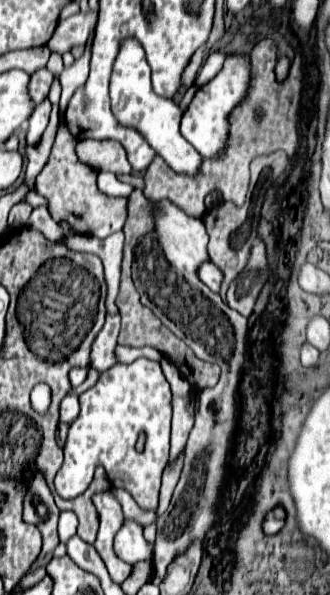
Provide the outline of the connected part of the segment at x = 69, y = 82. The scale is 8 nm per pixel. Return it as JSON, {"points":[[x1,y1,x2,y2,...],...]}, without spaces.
{"points":[[94,31,86,42,84,55,82,55,80,59,76,59,70,67,66,67,66,69,60,73,60,77,58,77,62,88,59,101,60,113,65,111,70,97,74,95,74,91,76,91,78,87,82,87,82,85,86,83,86,79,88,79,88,69,90,69,88,63,90,63,93,36]]}

